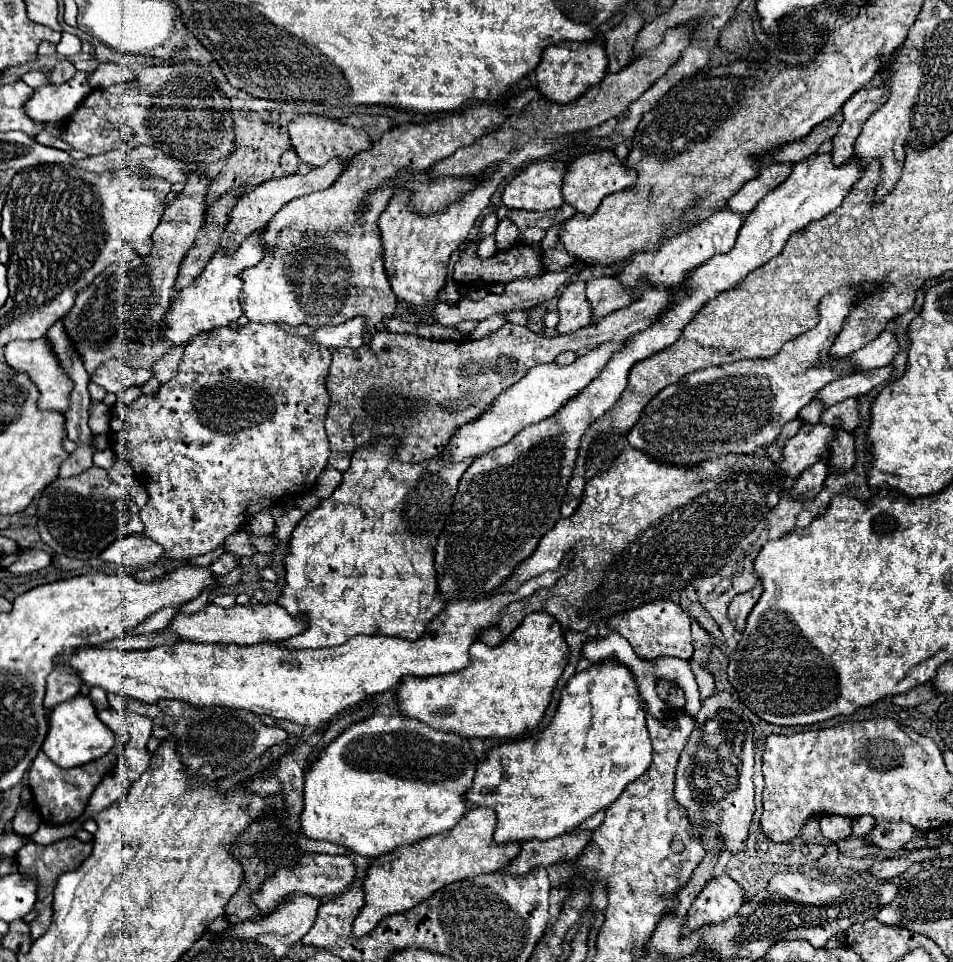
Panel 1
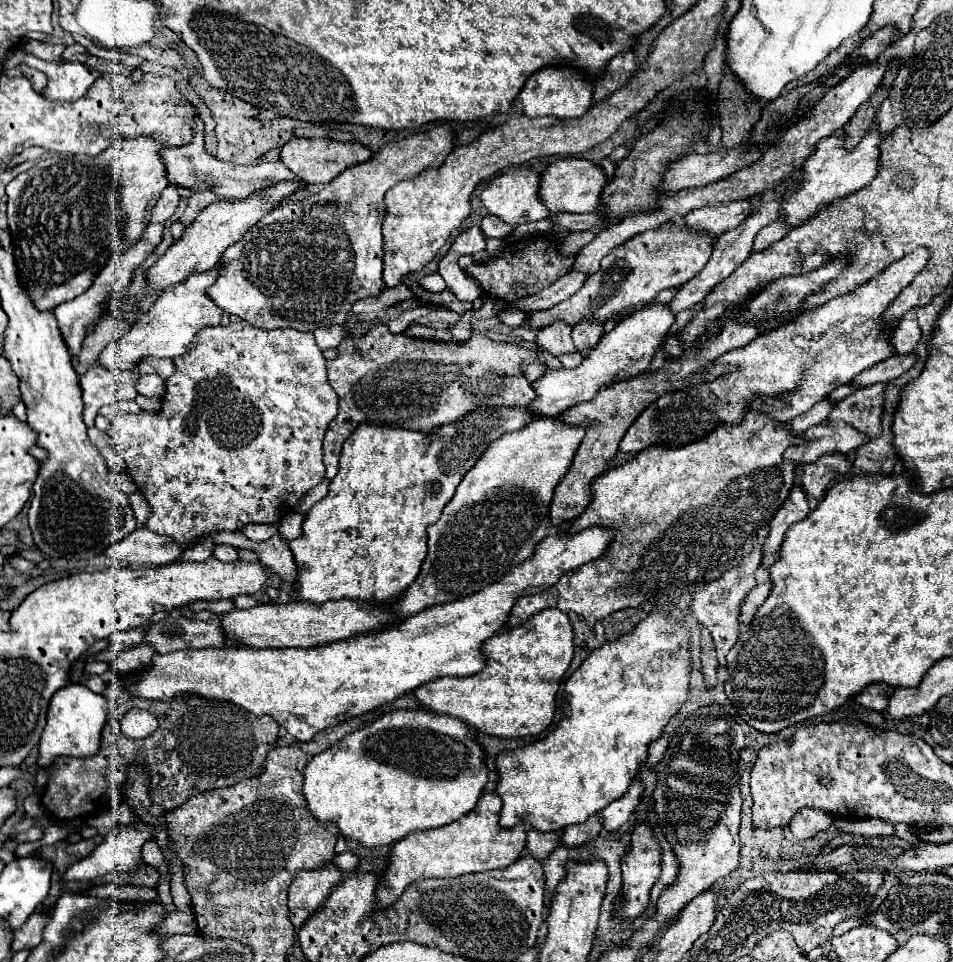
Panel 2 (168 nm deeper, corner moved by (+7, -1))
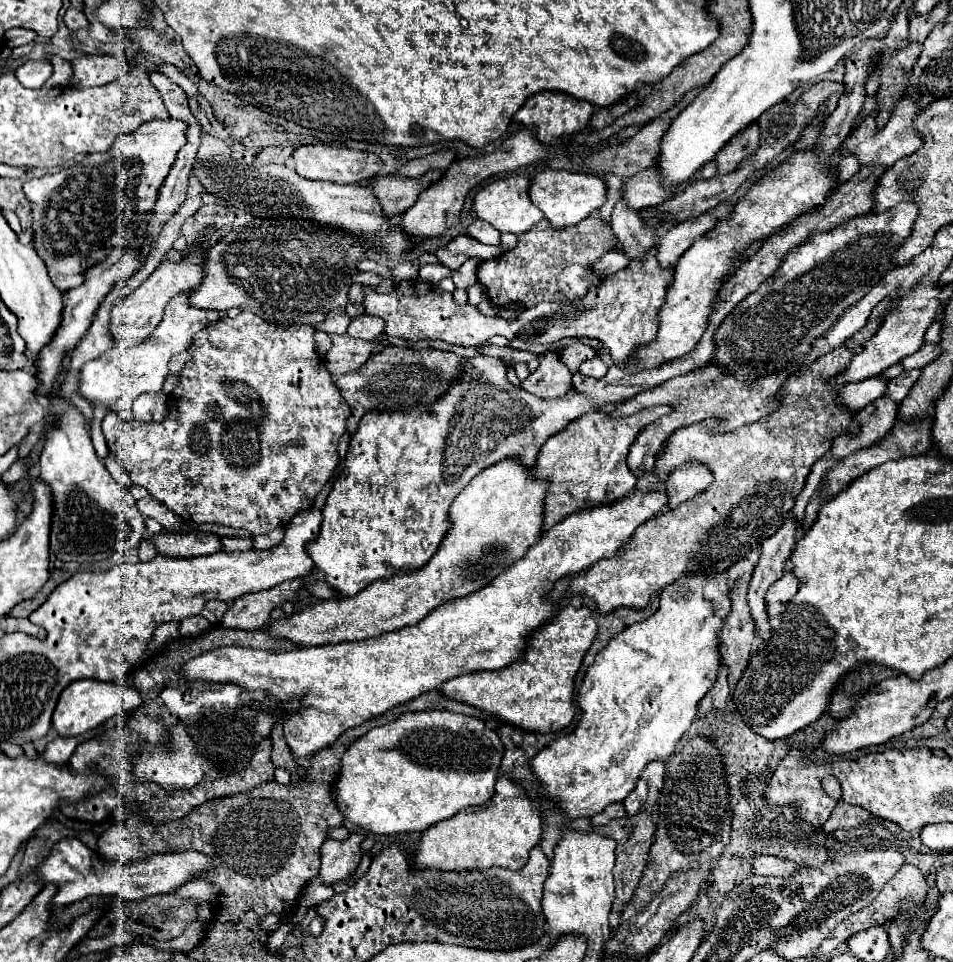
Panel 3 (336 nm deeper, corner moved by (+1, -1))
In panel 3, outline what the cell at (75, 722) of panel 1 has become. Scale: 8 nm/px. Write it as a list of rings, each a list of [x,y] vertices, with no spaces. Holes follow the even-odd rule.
[[[80,679],[70,683],[62,695],[60,701],[56,705],[54,717],[52,717],[52,725],[58,731],[60,737],[76,737],[76,735],[84,735],[92,729],[102,727],[106,721],[110,721],[112,717],[132,711],[142,703],[140,695],[136,689],[126,687],[122,683],[104,683],[104,681],[96,681],[96,679]]]

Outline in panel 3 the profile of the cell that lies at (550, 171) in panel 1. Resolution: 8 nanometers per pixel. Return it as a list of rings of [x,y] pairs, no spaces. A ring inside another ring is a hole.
[[[510,175],[510,177],[496,179],[476,193],[474,203],[472,203],[472,211],[480,219],[492,223],[502,233],[508,231],[508,233],[514,233],[514,235],[522,235],[530,227],[534,227],[538,221],[544,219],[544,213],[530,201],[528,189],[530,189],[530,179],[524,177],[524,175]]]

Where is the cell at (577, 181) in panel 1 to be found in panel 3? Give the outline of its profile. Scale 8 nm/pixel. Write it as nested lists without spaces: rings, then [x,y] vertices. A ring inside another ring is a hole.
[[[542,171],[530,183],[530,199],[544,213],[544,217],[558,229],[576,225],[586,219],[592,211],[606,203],[606,183],[596,175],[572,173],[572,171]]]

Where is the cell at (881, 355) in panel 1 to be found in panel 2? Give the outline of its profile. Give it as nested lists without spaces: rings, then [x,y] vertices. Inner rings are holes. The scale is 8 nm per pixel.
[[[912,309],[902,317],[900,325],[894,331],[892,343],[894,343],[896,353],[912,353],[916,349],[920,337],[922,337],[922,329],[916,321],[916,309]]]

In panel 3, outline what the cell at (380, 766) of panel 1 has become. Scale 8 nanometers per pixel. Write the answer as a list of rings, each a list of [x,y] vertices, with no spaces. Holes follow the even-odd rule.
[[[452,711],[404,713],[396,721],[374,727],[348,745],[336,779],[336,805],[346,819],[372,835],[426,831],[466,807],[484,805],[494,795],[494,783],[504,755],[502,749],[504,745],[498,735],[478,717]]]

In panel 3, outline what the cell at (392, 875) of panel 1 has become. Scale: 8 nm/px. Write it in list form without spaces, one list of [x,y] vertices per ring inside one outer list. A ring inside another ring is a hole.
[[[506,777],[496,781],[494,797],[488,805],[472,807],[456,813],[454,817],[440,821],[426,829],[418,841],[412,869],[440,869],[440,871],[470,871],[486,867],[522,869],[528,861],[528,853],[542,839],[540,815],[532,807],[528,795]]]

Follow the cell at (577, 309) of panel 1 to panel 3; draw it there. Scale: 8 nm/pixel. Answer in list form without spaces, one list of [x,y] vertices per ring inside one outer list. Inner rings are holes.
[[[560,349],[540,353],[540,365],[528,379],[522,381],[522,389],[542,399],[562,397],[564,393],[568,393],[572,385],[572,373],[566,369],[566,365],[562,365],[562,361],[558,361],[558,353]]]

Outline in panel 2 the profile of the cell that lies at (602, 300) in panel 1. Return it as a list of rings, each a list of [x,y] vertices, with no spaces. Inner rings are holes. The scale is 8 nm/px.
[[[576,325],[572,329],[572,341],[578,351],[594,349],[596,343],[600,341],[600,337],[602,337],[600,325]]]

